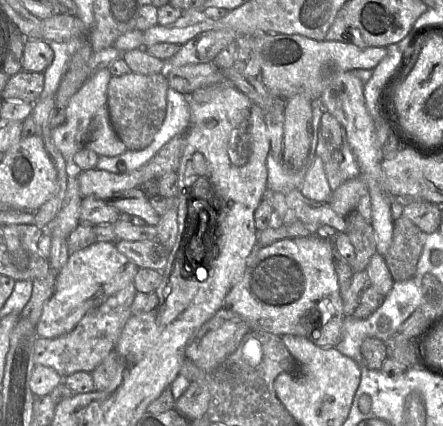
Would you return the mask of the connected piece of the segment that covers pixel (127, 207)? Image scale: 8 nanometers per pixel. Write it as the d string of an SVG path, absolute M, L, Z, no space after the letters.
M137 188L127 190L106 202L116 208L121 214L143 219L148 226L156 227L160 221L160 216Z

